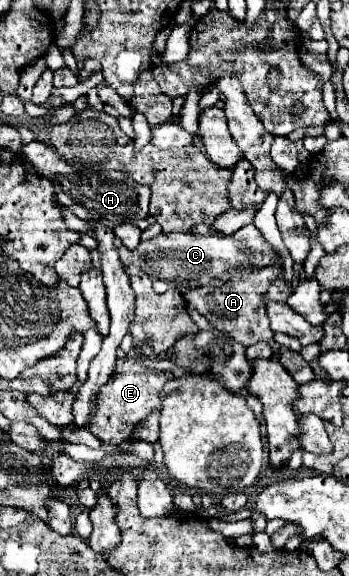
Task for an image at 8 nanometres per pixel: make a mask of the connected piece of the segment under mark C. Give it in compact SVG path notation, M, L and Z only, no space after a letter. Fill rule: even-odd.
M252 223L238 229L234 235L228 235L228 237L210 237L210 235L192 235L192 233L160 233L160 237L142 241L135 250L139 257L138 263L134 261L134 251L124 249L124 245L118 249L120 259L124 265L138 265L140 269L144 269L144 273L148 273L148 277L152 279L156 293L164 293L170 287L184 291L184 289L194 289L200 285L210 285L212 279L230 271L230 267L252 265L256 269L256 267L270 265L274 261L272 247L262 239L260 231Z

